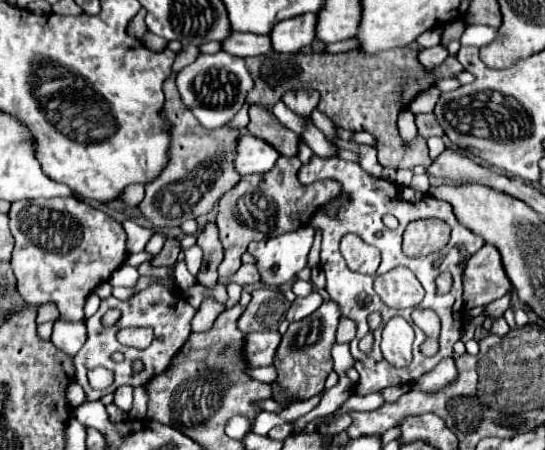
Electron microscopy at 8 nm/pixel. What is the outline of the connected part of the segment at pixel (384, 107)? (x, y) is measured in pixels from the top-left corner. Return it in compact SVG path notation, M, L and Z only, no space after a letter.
M416 47L390 49L368 55L364 51L348 51L348 53L266 53L258 57L244 59L246 69L254 79L254 87L250 89L246 101L260 103L266 109L272 109L276 101L290 89L316 89L320 93L320 111L326 113L332 123L346 131L368 131L376 139L377 159L382 167L392 169L414 169L416 165L428 167L432 159L428 157L426 139L416 135L414 141L404 143L398 133L396 119L400 111L408 109L410 101L430 87L434 87L442 79L452 79L462 71L456 57L448 57L442 65L428 71L418 61Z

